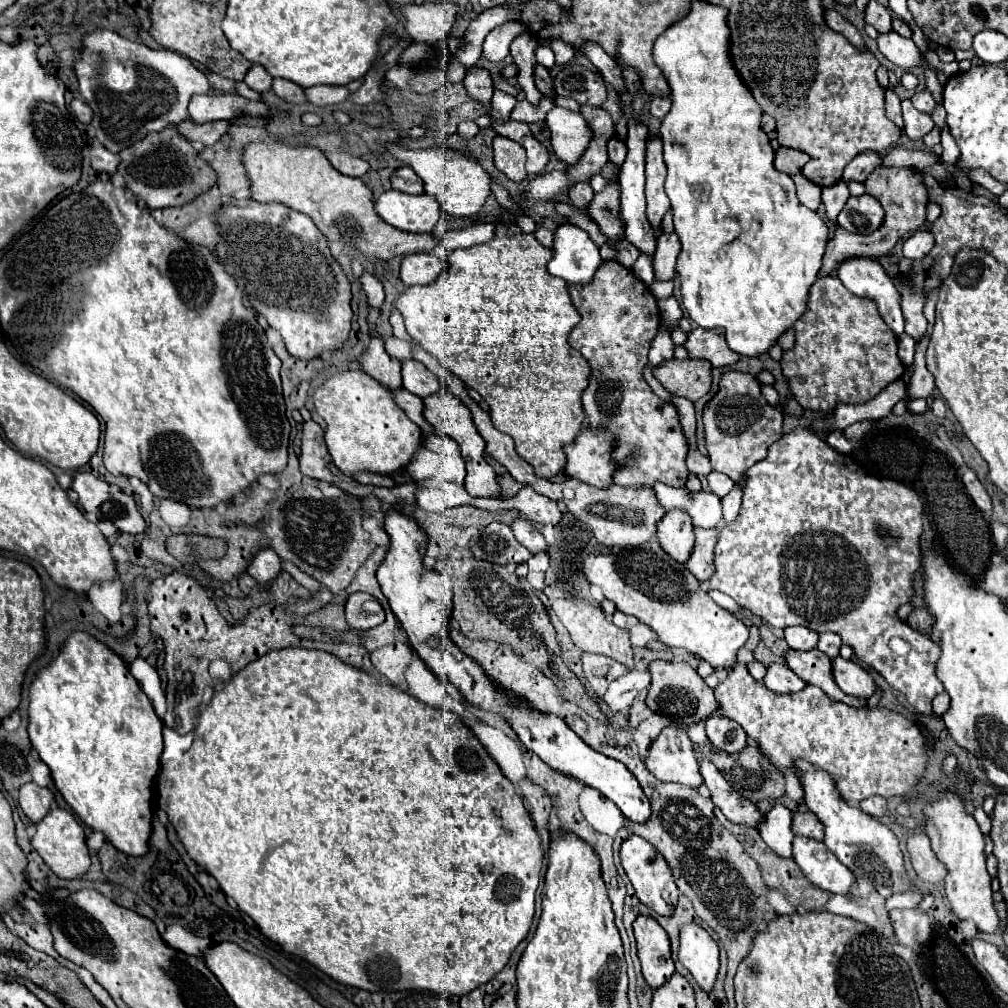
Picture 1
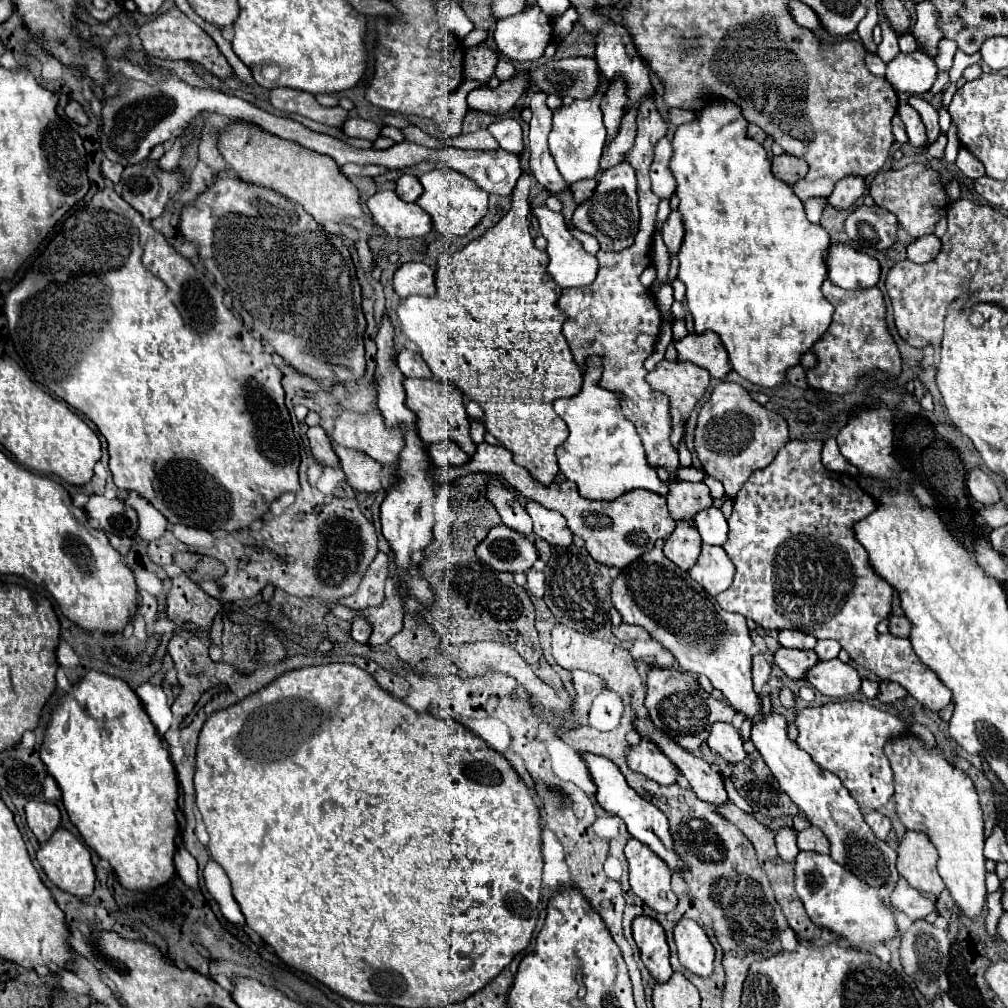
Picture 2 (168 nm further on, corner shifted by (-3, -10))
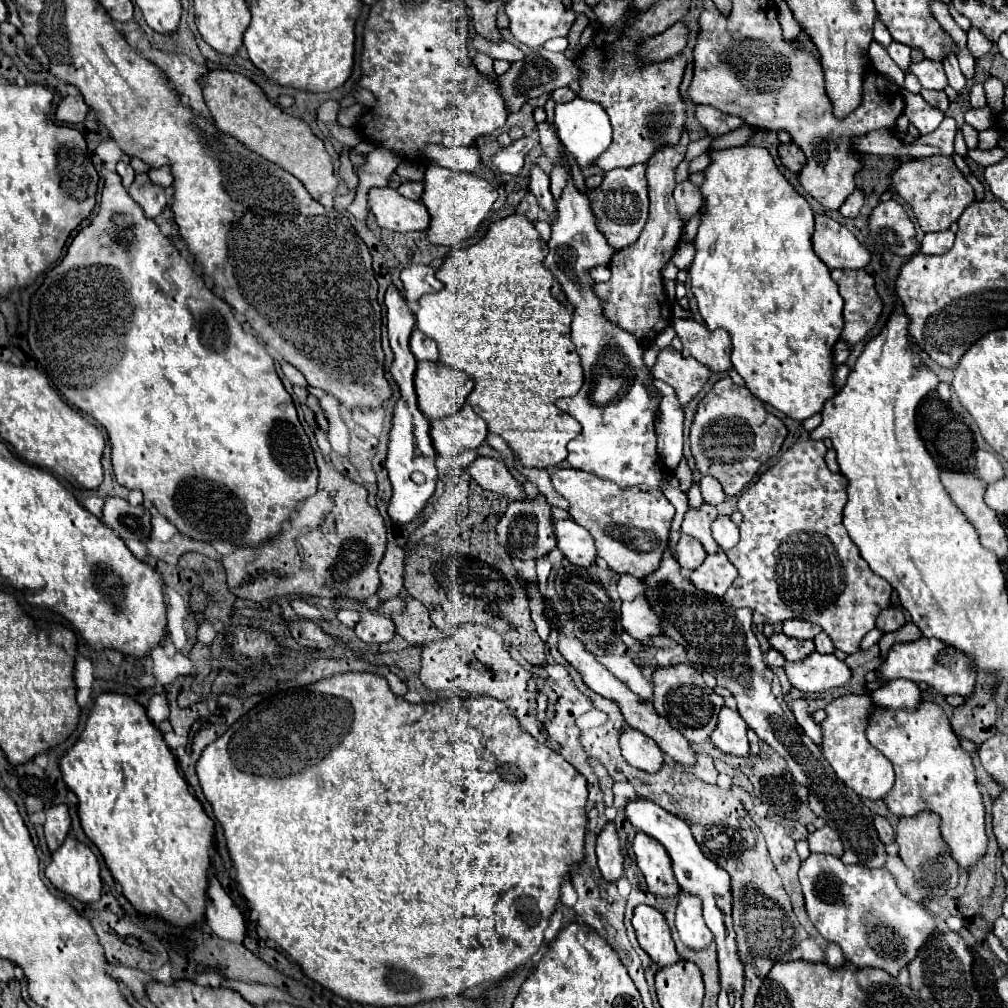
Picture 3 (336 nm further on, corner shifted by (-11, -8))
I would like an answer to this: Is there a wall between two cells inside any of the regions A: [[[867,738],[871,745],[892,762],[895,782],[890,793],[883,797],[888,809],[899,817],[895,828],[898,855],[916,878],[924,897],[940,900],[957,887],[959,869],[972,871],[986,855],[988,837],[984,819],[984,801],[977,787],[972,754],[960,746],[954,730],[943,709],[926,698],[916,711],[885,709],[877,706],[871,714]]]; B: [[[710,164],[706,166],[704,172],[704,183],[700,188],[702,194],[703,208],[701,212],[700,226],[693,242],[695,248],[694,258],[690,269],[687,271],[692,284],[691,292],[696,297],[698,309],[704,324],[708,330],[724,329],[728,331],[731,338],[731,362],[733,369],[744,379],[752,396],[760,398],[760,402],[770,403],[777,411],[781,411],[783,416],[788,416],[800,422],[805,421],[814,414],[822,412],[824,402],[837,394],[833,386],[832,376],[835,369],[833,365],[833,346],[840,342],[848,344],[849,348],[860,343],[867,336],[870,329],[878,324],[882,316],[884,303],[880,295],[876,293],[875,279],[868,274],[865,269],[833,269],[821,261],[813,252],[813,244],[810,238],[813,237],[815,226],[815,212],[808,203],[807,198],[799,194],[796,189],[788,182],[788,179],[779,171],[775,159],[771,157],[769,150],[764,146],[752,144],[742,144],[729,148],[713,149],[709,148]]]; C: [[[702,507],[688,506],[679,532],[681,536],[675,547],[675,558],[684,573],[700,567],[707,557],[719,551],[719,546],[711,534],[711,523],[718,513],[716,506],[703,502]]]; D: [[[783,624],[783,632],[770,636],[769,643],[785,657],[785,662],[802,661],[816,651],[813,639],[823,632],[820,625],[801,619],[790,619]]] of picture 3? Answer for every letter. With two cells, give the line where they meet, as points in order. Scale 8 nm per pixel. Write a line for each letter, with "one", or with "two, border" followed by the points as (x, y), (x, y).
A: two, border (899, 818), (917, 812), (932, 811), (940, 820), (940, 836), (959, 868)
B: two, border (831, 270), (831, 279), (843, 301), (843, 325), (839, 332), (839, 339)
C: two, border (681, 534), (689, 534), (695, 538), (703, 546), (706, 554)
D: two, border (783, 631), (787, 636), (812, 640)

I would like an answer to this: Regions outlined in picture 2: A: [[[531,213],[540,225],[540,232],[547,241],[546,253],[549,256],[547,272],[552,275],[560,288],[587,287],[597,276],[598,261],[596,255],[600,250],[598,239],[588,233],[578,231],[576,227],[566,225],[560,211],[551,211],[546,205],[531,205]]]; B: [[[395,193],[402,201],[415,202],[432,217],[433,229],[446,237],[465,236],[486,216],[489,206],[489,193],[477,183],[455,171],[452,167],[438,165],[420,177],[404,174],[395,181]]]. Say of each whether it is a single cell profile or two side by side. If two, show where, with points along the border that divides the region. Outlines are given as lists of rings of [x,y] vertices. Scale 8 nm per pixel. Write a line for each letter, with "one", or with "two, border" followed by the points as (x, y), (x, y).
A: two, border (569, 228), (569, 232), (580, 244), (595, 256)
B: two, border (419, 177), (418, 180), (421, 184), (422, 192), (415, 201)

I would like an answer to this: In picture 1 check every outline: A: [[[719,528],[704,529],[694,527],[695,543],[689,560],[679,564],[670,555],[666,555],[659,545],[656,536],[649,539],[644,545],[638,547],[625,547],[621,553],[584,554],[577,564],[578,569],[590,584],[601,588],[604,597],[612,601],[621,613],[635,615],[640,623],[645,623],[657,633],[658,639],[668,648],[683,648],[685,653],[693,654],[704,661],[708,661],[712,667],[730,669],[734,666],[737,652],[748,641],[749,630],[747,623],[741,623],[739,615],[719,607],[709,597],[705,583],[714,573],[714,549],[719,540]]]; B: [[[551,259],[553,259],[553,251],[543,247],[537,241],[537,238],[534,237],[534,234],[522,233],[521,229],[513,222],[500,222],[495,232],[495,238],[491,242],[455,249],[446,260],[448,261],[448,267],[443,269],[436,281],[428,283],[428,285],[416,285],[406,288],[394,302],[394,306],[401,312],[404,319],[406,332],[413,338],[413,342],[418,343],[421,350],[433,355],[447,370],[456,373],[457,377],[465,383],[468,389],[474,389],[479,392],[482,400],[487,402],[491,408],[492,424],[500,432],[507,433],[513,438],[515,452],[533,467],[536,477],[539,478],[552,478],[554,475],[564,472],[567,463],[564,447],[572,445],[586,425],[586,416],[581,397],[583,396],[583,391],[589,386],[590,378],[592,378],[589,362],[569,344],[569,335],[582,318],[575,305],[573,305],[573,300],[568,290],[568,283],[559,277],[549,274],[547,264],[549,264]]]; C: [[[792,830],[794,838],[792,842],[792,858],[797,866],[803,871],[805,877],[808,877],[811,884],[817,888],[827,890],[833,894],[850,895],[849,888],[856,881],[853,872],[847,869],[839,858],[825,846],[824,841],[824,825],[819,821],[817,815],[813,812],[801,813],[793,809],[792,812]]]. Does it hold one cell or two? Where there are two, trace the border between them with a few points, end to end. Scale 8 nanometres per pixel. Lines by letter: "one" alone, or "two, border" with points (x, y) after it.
A: two, border (683, 565), (698, 580), (704, 583)
B: one
C: two, border (794, 836), (809, 836), (822, 842)

